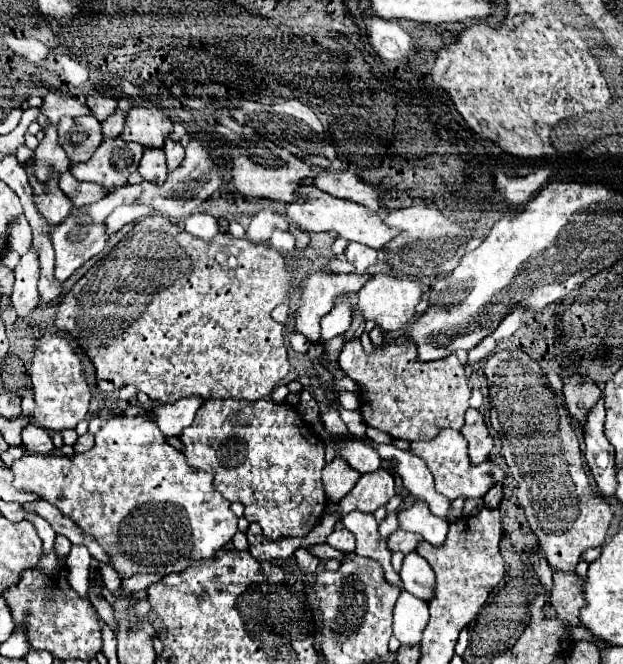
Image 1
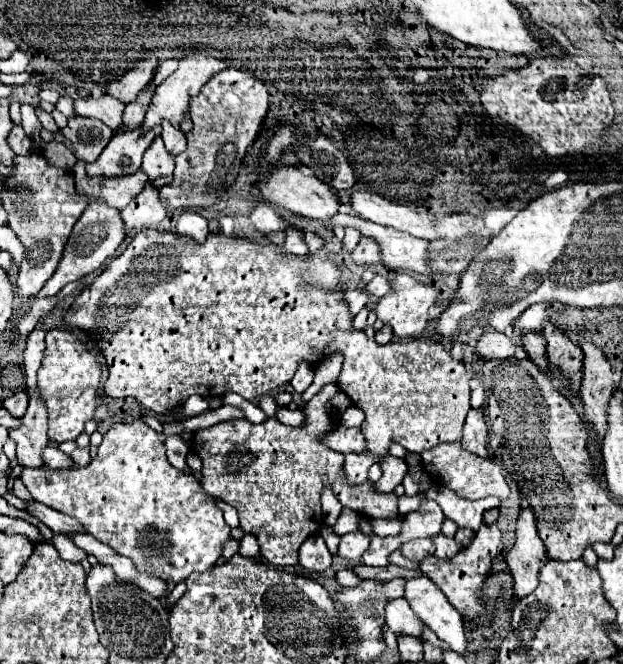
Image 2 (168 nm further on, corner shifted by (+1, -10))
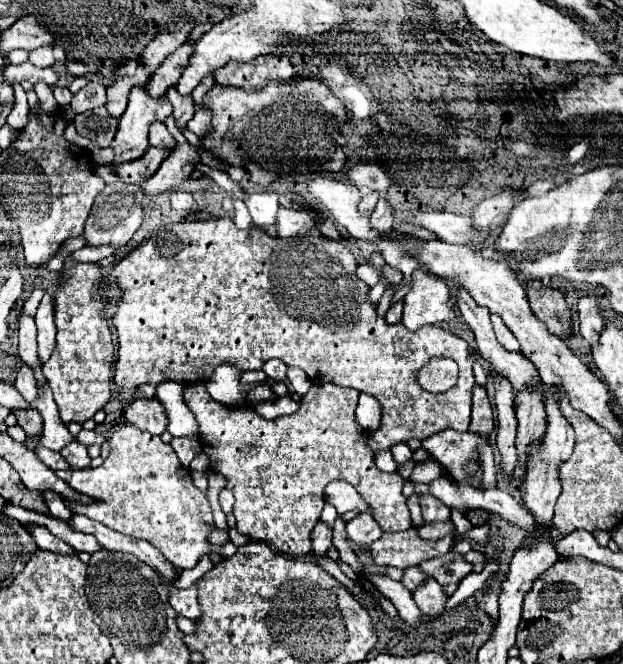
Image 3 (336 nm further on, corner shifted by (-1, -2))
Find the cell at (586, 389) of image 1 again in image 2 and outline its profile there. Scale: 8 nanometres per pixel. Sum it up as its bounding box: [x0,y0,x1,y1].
[543,322,583,394]

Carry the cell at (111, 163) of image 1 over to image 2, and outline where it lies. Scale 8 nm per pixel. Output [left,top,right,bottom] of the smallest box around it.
[87,128,161,178]

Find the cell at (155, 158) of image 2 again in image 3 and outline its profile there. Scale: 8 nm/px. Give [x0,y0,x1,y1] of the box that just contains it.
[149,122,175,146]

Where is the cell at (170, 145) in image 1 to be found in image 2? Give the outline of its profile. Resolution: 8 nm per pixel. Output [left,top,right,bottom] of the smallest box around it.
[161,122,187,156]

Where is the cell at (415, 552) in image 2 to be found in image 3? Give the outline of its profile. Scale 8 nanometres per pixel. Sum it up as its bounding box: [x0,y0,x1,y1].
[419,520,455,542]

